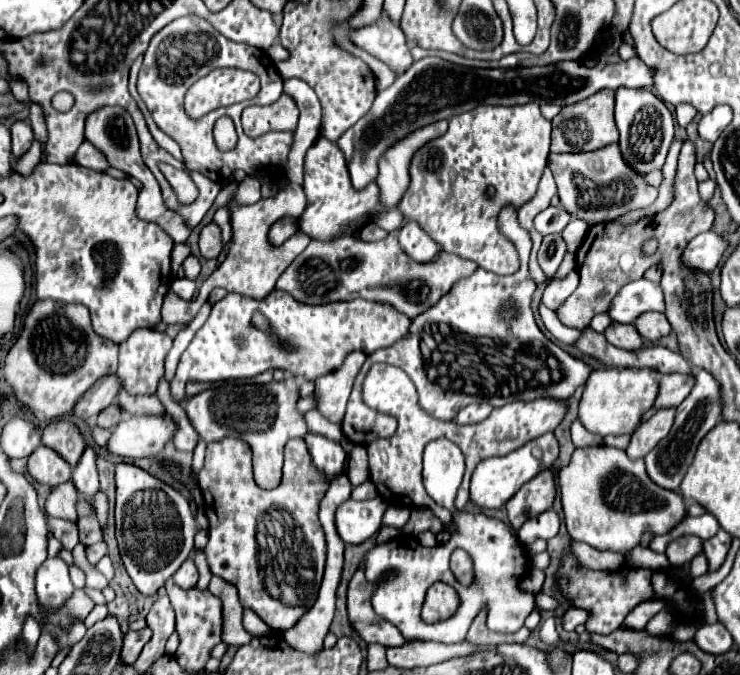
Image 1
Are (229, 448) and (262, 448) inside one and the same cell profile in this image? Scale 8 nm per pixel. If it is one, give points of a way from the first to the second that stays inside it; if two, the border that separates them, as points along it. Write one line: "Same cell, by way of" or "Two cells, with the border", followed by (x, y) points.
Two cells, with the border (208, 443), (218, 442), (226, 437), (233, 437), (247, 443), (248, 447), (251, 447), (252, 450), (252, 467), (255, 482), (261, 488), (264, 488)

